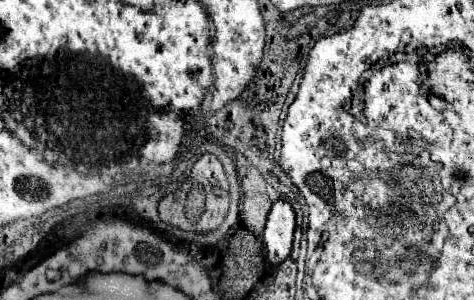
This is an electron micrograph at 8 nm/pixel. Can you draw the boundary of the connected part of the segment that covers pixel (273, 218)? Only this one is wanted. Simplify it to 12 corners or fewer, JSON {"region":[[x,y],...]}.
{"region":[[279,198],[263,232],[273,266],[289,256],[295,210]]}

